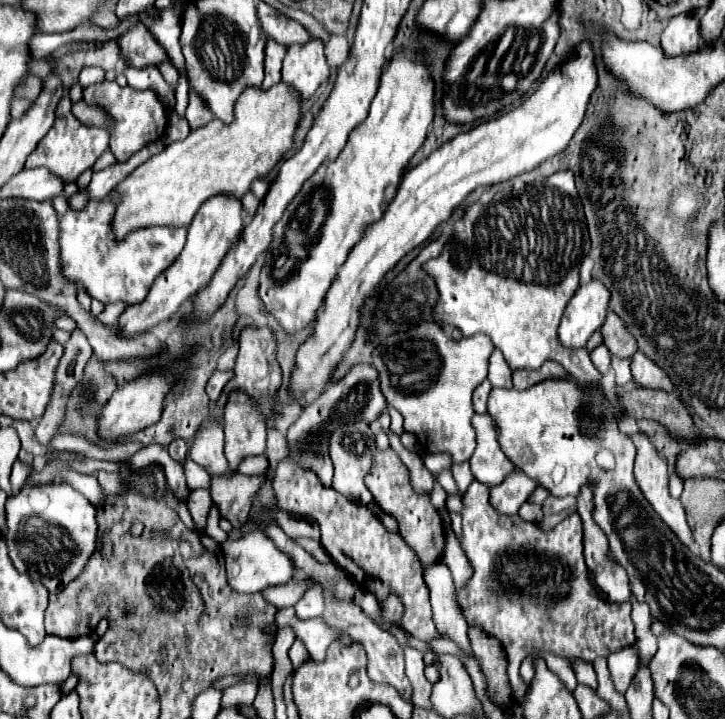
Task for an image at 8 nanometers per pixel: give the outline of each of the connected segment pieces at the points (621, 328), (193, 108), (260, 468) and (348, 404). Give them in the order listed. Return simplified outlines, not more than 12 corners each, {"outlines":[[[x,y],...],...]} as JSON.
{"outlines":[[[616,313],[602,325],[604,345],[616,357],[638,351],[634,335]],[[190,87],[186,119],[198,129],[214,119],[206,101]],[[266,455],[240,463],[238,473],[262,475],[268,467]],[[356,365],[290,425],[288,459],[332,483],[328,435],[386,409],[378,371]]]}

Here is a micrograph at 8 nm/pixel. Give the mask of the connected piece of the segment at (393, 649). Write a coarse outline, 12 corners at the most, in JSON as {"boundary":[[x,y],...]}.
{"boundary":[[326,589],[322,619],[364,643],[370,679],[410,699],[404,649],[352,601]]}

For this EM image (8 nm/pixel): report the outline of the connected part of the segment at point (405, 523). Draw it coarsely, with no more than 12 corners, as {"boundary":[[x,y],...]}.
{"boundary":[[388,449],[366,477],[422,563],[438,563],[446,535],[428,493]]}

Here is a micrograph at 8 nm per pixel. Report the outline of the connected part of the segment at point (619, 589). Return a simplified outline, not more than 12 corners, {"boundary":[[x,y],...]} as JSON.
{"boundary":[[590,487],[578,495],[584,557],[608,601],[630,599],[626,571],[610,563],[606,535],[592,521]]}

